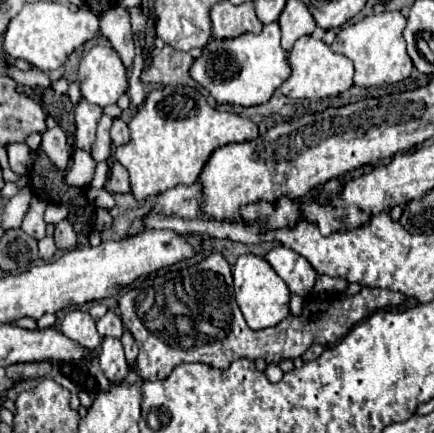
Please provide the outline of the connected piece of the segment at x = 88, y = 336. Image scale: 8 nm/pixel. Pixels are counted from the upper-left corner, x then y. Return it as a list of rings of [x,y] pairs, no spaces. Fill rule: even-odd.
[[[72,310],[72,312],[68,312],[68,314],[64,316],[62,324],[60,324],[60,330],[62,330],[68,338],[80,342],[82,346],[86,346],[86,348],[90,348],[90,350],[98,348],[100,342],[102,342],[100,334],[96,332],[96,322],[92,320],[92,316],[90,316],[88,312],[82,312],[82,310]]]

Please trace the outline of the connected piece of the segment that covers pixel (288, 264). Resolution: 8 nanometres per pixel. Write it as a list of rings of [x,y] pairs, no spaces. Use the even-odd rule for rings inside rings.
[[[276,246],[264,258],[270,262],[270,266],[276,270],[276,274],[288,284],[288,288],[294,294],[302,298],[310,294],[318,274],[304,256],[300,256],[298,252],[292,252],[286,246]]]

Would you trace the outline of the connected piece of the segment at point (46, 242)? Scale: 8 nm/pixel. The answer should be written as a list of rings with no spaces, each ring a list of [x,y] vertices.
[[[46,236],[38,242],[38,248],[40,248],[40,258],[44,262],[50,262],[54,258],[54,252],[56,252],[56,246],[54,246],[54,238],[52,236]]]

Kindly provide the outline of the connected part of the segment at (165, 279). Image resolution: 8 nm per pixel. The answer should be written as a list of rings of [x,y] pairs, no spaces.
[[[210,252],[200,262],[180,266],[176,274],[152,274],[142,282],[128,288],[120,300],[120,318],[126,330],[132,332],[140,354],[138,372],[142,380],[162,380],[176,366],[186,362],[202,362],[214,368],[228,368],[236,358],[280,362],[284,358],[298,358],[314,342],[334,344],[368,312],[376,312],[386,306],[398,306],[404,302],[400,292],[362,288],[350,298],[326,298],[306,304],[300,316],[288,316],[278,326],[252,330],[248,328],[236,298],[232,284],[232,268],[220,252]]]

